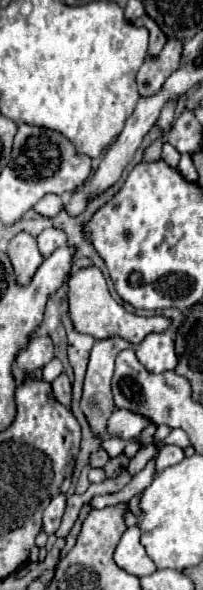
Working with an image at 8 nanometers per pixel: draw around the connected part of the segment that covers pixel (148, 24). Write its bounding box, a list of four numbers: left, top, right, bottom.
[136,16,166,58]

